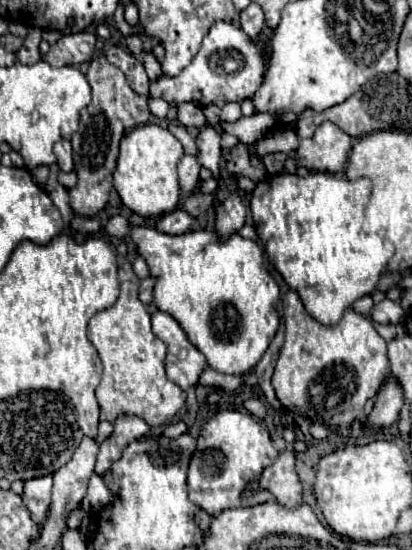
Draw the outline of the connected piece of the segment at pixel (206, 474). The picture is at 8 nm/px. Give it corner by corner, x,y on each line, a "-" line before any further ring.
223,410
215,414
201,428
197,436
197,450
189,462
187,486
191,502
203,508
209,516
219,516
227,508
273,502
275,496
271,492
259,492
247,500
241,498
241,492
245,482
249,482
253,476
259,476
267,466
271,466
277,460
277,456
279,452
275,450
269,430
261,424
261,420
237,410

